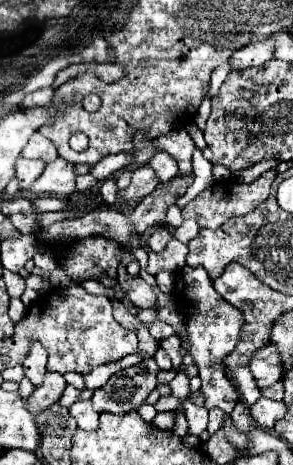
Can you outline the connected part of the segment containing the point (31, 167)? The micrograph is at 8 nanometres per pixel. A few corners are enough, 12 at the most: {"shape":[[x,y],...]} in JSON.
{"shape":[[18,158],[16,178],[28,190],[40,178],[42,160]]}

